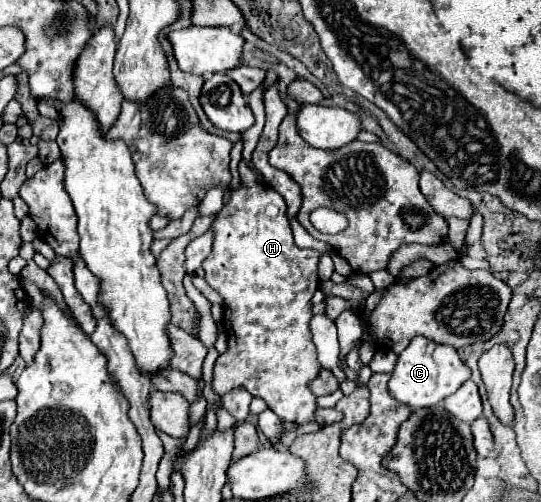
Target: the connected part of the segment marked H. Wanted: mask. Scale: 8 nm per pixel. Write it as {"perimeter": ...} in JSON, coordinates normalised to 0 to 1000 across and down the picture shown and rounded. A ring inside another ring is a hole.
{"perimeter":[[[482,171],[460,191],[460,211],[471,243],[447,271],[445,363],[427,378],[423,402],[386,454],[394,458],[394,494],[375,518],[379,558],[412,590],[412,633],[423,669],[423,693],[397,725],[394,777],[412,789],[427,773],[449,769],[468,789],[486,793],[519,837],[564,845],[579,837],[586,813],[571,761],[593,733],[571,653],[579,633],[575,594],[590,574],[590,502],[545,490],[523,390],[490,371],[482,347],[455,327],[490,247]]]}

